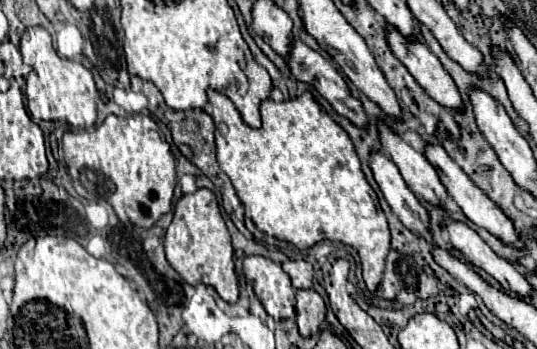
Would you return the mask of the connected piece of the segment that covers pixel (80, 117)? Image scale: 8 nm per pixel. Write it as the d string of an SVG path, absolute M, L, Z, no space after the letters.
M42 26L28 28L20 36L20 52L24 62L32 66L32 72L26 77L26 98L32 118L68 122L72 128L80 130L92 128L96 122L96 98L98 98L92 72L78 62L60 58L50 42L50 34Z

